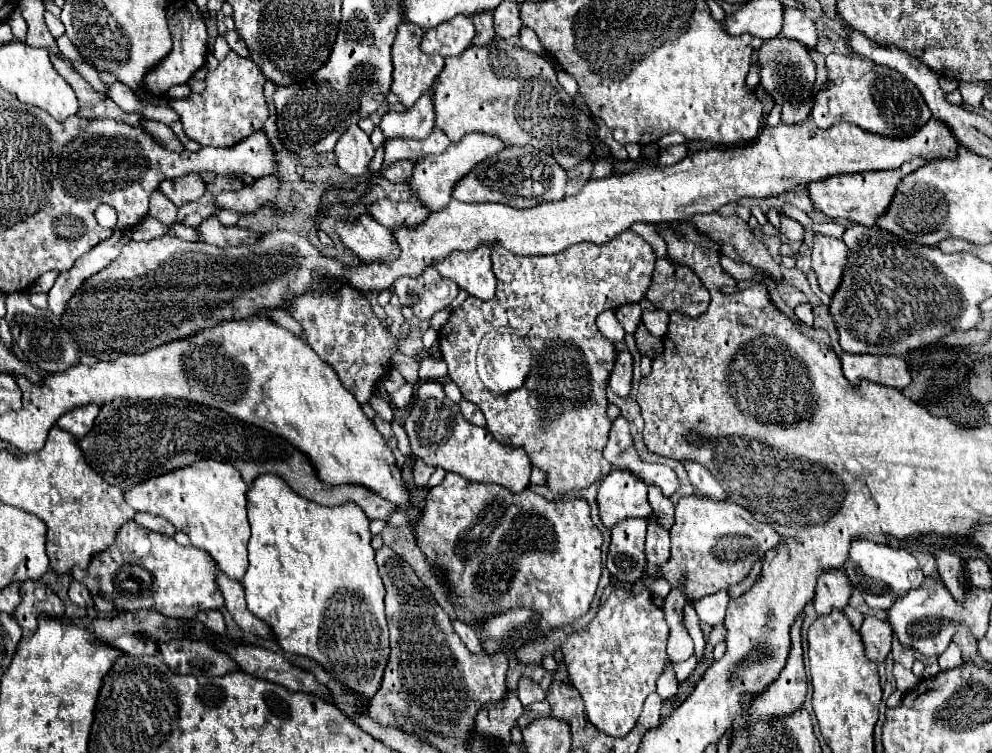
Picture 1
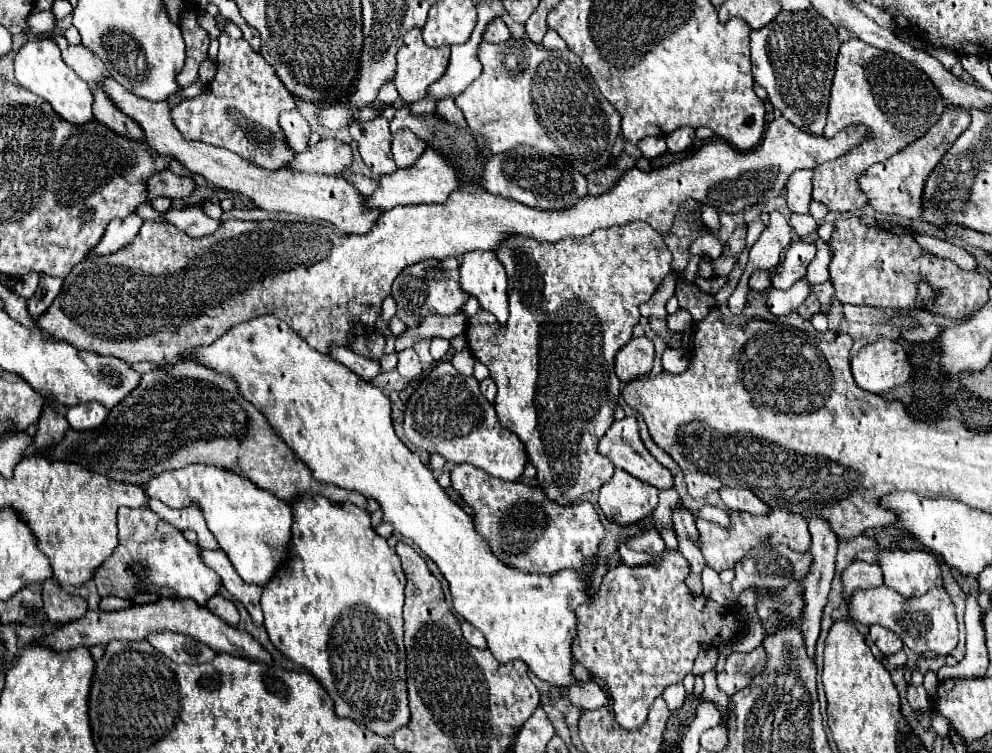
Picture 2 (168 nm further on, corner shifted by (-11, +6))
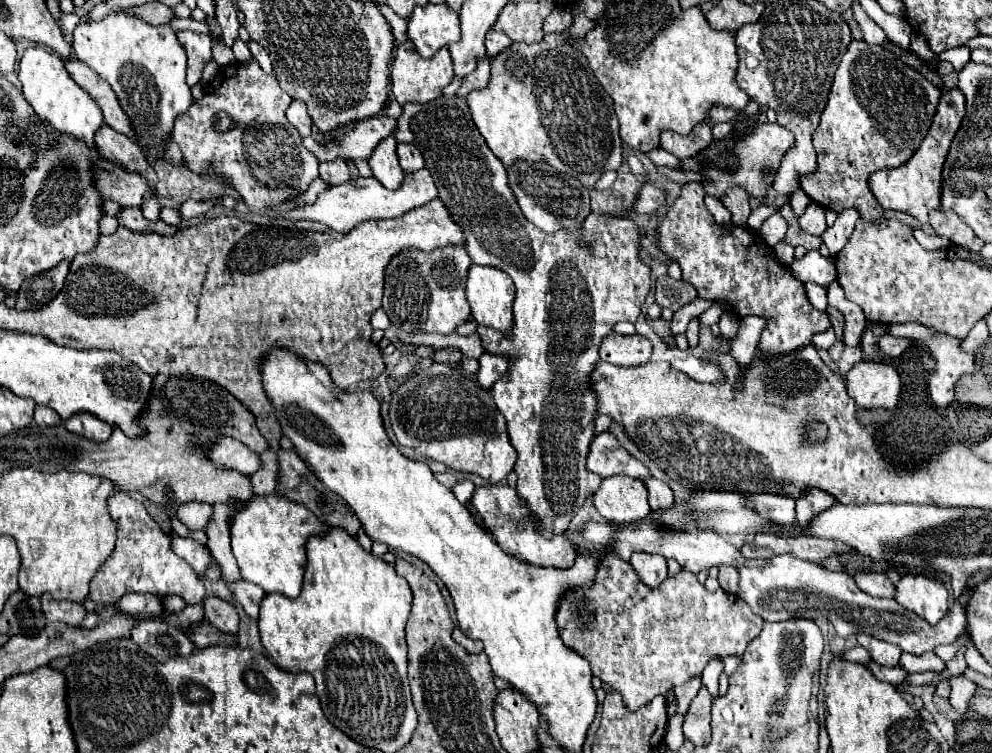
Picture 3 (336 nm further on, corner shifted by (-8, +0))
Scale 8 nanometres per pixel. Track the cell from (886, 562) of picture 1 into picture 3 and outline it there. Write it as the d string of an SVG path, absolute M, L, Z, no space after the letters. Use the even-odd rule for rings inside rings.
M906 573L896 585L896 597L902 607L924 617L936 625L948 613L948 591L946 587L922 573Z

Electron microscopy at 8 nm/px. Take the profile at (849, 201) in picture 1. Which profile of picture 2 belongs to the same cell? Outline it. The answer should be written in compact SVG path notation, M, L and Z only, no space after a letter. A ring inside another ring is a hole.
M949 105L949 107L945 107L939 123L935 123L935 127L931 127L931 131L927 131L927 135L923 135L923 139L917 139L915 143L911 143L911 147L905 147L903 151L899 151L885 163L871 165L859 177L859 185L867 193L869 205L883 215L899 215L903 219L917 219L923 211L921 199L923 199L923 187L925 187L929 173L943 159L949 145L953 145L953 141L967 129L969 123L971 123L971 117L969 117L967 109Z

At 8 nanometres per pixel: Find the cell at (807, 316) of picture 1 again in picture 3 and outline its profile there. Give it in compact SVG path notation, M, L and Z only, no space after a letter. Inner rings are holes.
M826 329L824 333L816 333L812 337L812 343L816 347L822 347L822 349L828 349L832 343L834 343L834 329Z

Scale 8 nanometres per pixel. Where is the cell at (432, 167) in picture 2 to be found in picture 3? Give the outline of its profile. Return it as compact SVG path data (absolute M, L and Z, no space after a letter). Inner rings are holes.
M418 169L414 173L406 173L404 181L398 189L388 191L376 177L358 177L352 183L344 183L344 185L336 185L332 189L328 189L328 193L322 193L316 201L316 205L310 205L308 209L296 209L296 213L290 215L276 215L272 211L268 211L268 215L272 217L282 217L288 221L298 221L298 219L306 219L306 221L318 221L328 225L330 229L338 231L338 233L348 233L352 227L356 227L362 221L368 219L390 219L390 217L400 217L404 213L408 213L410 209L416 209L432 199L438 197L438 189L432 181L432 175L428 173L428 169Z

